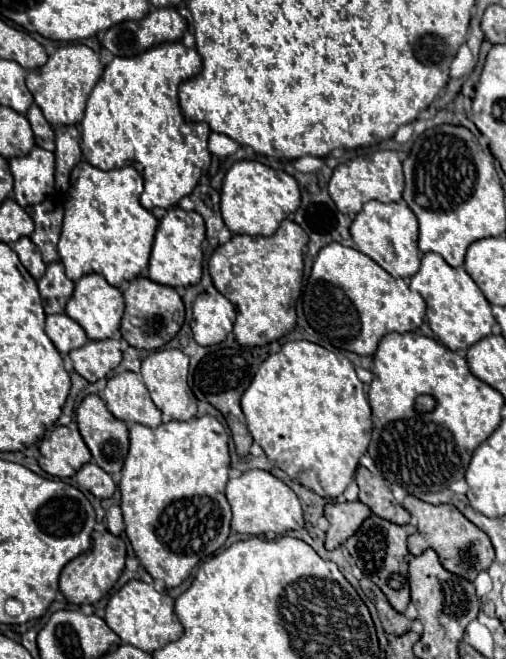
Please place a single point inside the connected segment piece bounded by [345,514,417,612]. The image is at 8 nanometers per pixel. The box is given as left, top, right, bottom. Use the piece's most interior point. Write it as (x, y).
(379, 547)

